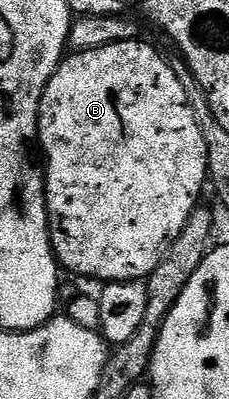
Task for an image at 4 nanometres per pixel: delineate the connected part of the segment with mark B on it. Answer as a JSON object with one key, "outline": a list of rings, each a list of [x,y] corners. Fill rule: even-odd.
{"outline":[[[138,39],[64,56],[55,69],[55,74],[49,79],[39,104],[39,143],[45,158],[47,214],[51,220],[51,246],[55,259],[66,272],[68,269],[79,277],[92,277],[98,283],[143,281],[148,277],[157,267],[157,263],[161,263],[163,254],[177,239],[177,235],[181,235],[185,223],[189,223],[189,215],[200,208],[199,196],[203,193],[203,185],[205,189],[209,181],[205,139],[199,121],[187,101],[185,87],[181,87],[181,79],[177,79],[173,67],[169,67],[166,56]]]}

